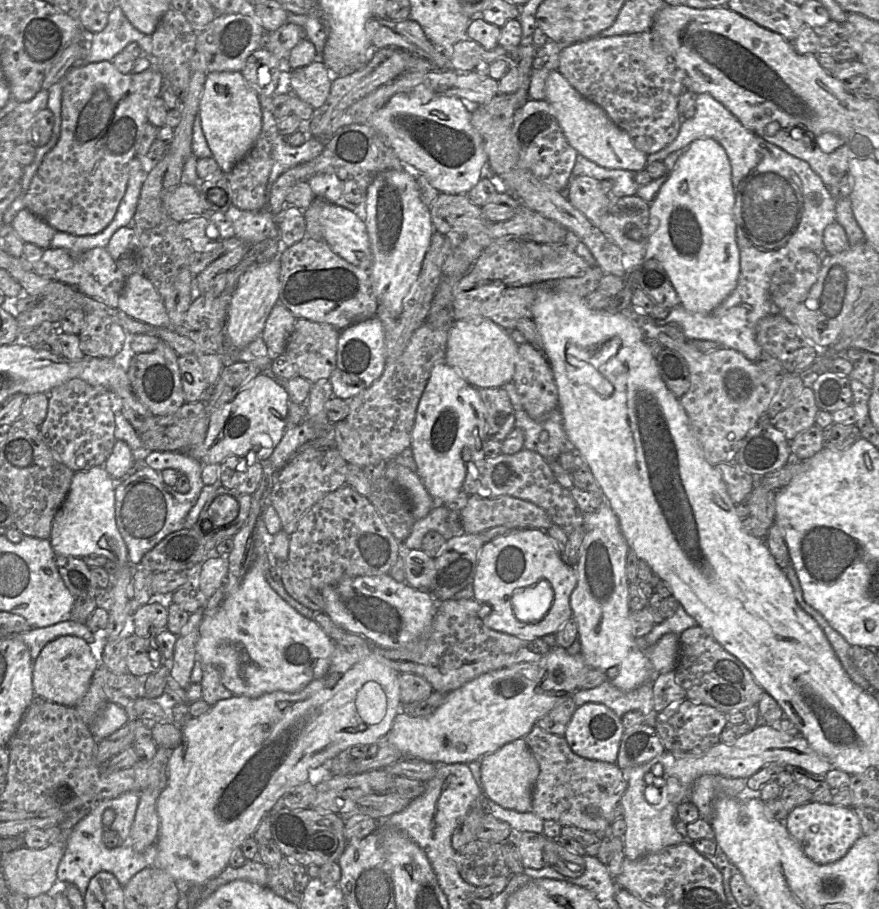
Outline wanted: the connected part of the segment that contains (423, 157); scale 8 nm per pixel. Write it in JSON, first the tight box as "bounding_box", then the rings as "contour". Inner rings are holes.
{"bounding_box":[368,85,487,195],"contour":[[[419,85],[411,93],[398,93],[392,96],[383,107],[372,114],[368,121],[368,125],[373,127],[387,139],[390,146],[395,151],[396,155],[407,168],[409,168],[414,173],[422,173],[423,175],[425,175],[429,183],[440,193],[465,195],[478,183],[481,177],[487,177],[484,174],[485,169],[487,168],[487,155],[484,150],[482,138],[471,124],[471,111],[469,110],[469,105],[467,104],[467,102],[460,98],[436,95],[425,86]]]}

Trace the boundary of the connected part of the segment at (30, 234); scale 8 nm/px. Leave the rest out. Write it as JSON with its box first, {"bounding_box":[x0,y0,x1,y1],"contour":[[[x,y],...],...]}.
{"bounding_box":[11,209,55,249],"contour":[[[27,209],[17,213],[11,226],[24,243],[32,243],[41,249],[50,247],[55,230]]]}

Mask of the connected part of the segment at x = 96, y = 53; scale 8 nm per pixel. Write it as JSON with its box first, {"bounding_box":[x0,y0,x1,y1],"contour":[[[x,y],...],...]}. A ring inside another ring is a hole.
{"bounding_box":[81,5,151,62],"contour":[[[116,5],[108,15],[106,27],[101,32],[89,34],[89,40],[85,42],[85,60],[81,62],[112,62],[113,58],[131,42],[138,44],[142,55],[151,56],[151,36],[137,30]]]}

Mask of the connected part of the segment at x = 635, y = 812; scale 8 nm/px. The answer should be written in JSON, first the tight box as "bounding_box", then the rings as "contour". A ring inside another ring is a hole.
{"bounding_box":[620,724,833,860],"contour":[[[762,724],[733,743],[720,741],[702,755],[675,755],[673,752],[665,751],[645,764],[621,769],[627,781],[627,788],[620,799],[624,809],[623,819],[626,822],[623,836],[625,858],[635,860],[685,841],[675,827],[676,812],[678,806],[690,798],[691,787],[698,777],[712,774],[748,779],[771,763],[780,763],[789,768],[800,767],[814,774],[826,774],[833,768],[830,761],[813,750],[803,736],[789,736],[780,731],[777,724]],[[656,764],[662,766],[663,776],[668,781],[659,789],[660,801],[650,804],[645,797],[645,788],[649,784],[644,778],[648,772],[652,773],[651,770]]]}

